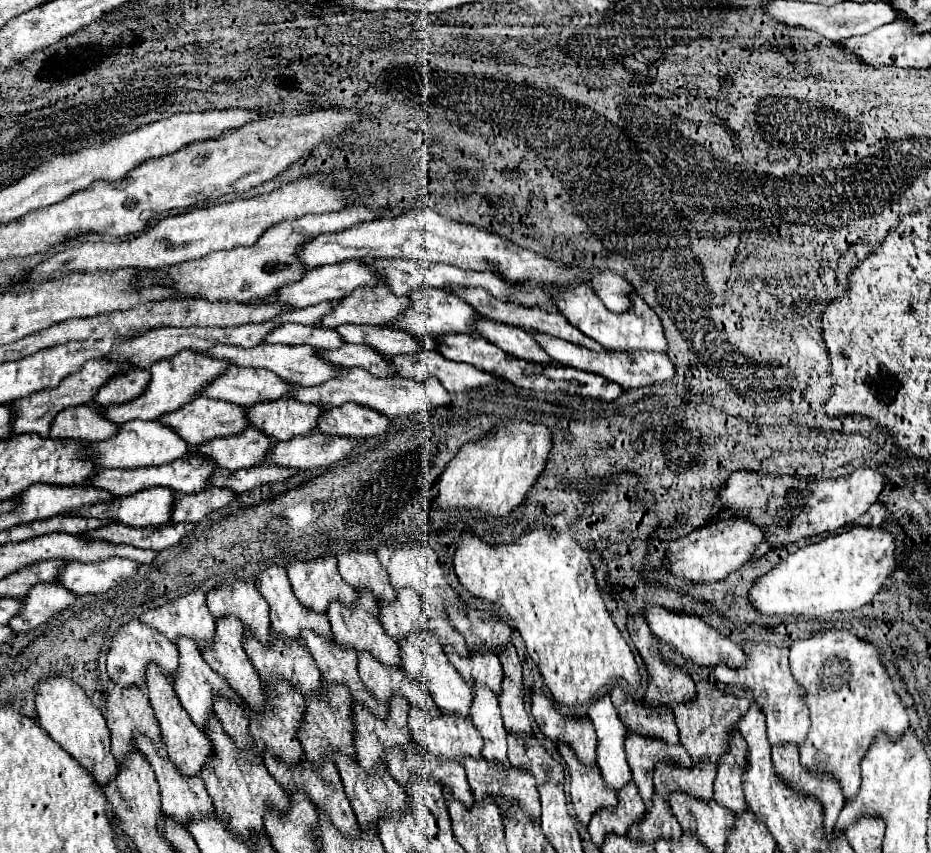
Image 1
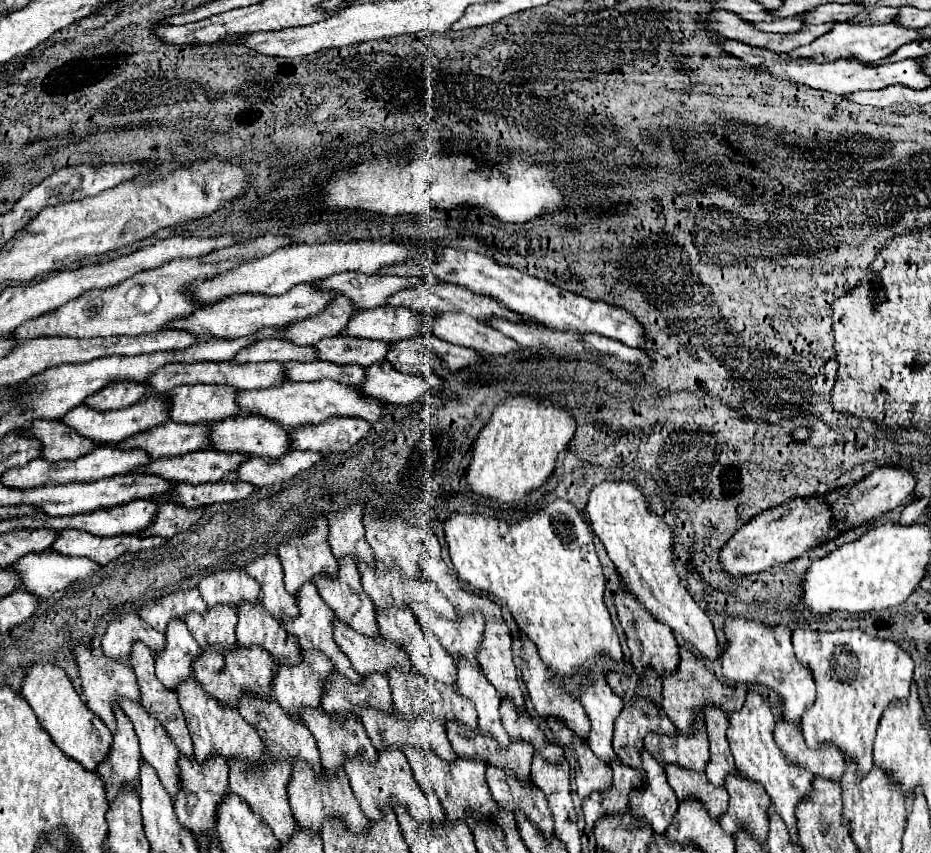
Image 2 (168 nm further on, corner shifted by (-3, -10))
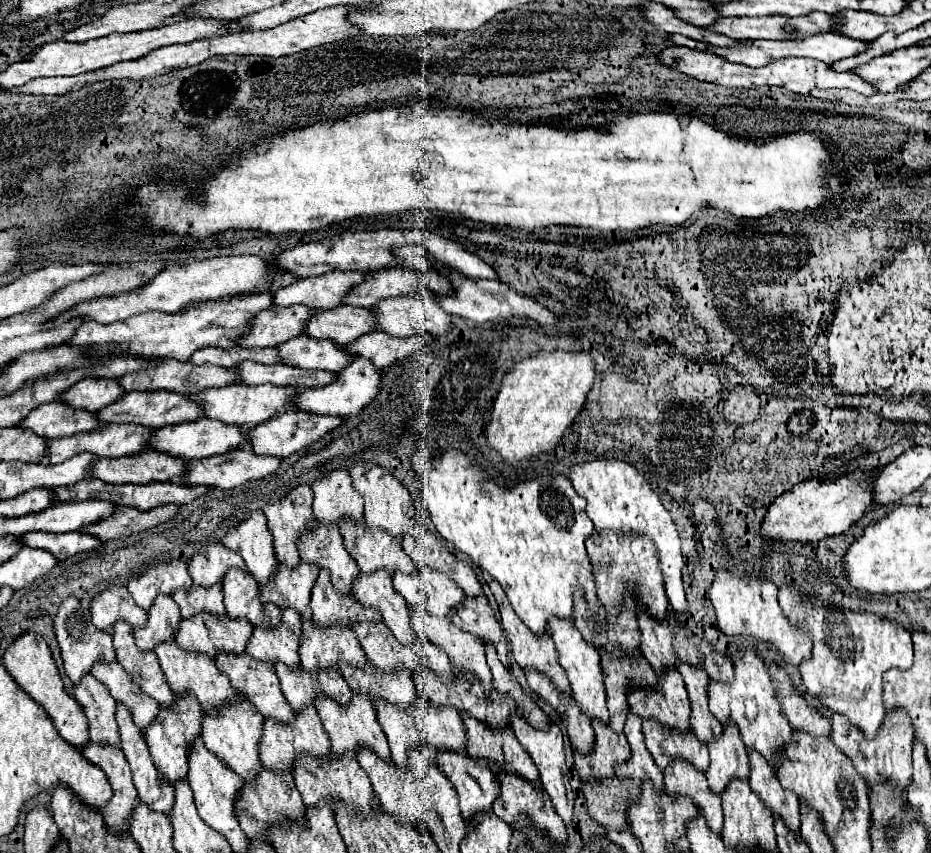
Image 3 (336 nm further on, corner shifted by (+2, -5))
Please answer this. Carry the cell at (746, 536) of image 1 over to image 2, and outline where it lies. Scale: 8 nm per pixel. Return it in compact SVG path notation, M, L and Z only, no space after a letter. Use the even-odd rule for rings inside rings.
M807 496L807 498L793 498L785 504L761 512L745 528L735 532L729 544L725 544L725 548L721 550L719 562L723 570L733 576L763 572L769 566L799 558L809 548L823 544L829 538L835 516L833 508L829 506L831 504L823 496Z

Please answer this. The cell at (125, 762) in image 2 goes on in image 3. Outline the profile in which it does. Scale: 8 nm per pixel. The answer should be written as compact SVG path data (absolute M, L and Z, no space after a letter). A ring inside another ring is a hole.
M92 675L82 677L74 687L74 699L82 705L90 721L90 741L96 745L120 747L120 733L116 723L116 701L108 689Z

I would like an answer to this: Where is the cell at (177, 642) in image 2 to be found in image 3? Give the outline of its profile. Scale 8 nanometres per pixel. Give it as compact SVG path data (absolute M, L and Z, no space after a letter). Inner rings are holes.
M158 595L148 609L148 623L134 629L136 647L140 651L154 651L160 643L174 641L180 627L180 611L170 595Z

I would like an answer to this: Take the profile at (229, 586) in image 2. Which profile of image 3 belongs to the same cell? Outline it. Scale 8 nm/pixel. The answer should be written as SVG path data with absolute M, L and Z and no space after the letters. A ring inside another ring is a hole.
M222 543L206 545L196 557L188 561L190 577L198 587L212 587L222 583L228 569L244 569L244 561Z

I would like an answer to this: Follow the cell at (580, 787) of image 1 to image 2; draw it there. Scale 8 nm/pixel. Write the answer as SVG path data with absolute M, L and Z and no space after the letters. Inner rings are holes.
M553 718L547 722L547 726L551 728L553 736L563 746L569 746L573 750L573 756L577 760L575 782L577 782L579 798L585 800L591 792L601 792L601 790L609 788L611 774L613 774L611 766L605 764L603 760L599 760L595 756L595 752L589 748L589 744L581 736L577 736L577 732L567 728L567 724L563 724L561 720Z

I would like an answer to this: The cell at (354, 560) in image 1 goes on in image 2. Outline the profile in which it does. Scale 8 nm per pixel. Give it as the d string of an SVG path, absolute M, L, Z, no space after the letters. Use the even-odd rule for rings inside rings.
M351 502L347 508L339 512L331 512L329 516L329 536L327 542L335 558L351 556L355 560L363 560L367 564L375 564L373 550L365 542L365 528L363 528L363 506Z

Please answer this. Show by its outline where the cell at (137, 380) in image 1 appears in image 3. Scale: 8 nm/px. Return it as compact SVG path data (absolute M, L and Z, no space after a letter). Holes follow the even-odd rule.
M82 379L76 383L76 387L70 387L68 393L62 395L62 401L96 413L118 401L124 393L126 391L120 387L118 379Z

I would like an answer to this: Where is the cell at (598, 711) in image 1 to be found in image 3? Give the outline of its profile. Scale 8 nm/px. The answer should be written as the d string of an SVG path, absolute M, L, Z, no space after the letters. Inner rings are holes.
M550 619L550 635L552 635L556 651L560 655L560 665L564 667L564 671L566 671L566 675L570 679L574 699L580 705L580 711L584 711L584 715L588 715L590 719L596 719L598 723L608 725L606 687L604 687L604 673L602 673L602 667L600 667L598 651L584 641L584 637L578 633L574 623L570 623L570 621Z

